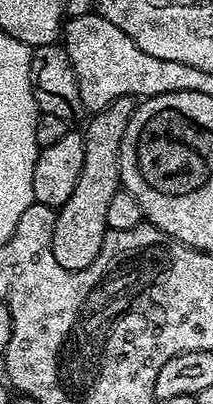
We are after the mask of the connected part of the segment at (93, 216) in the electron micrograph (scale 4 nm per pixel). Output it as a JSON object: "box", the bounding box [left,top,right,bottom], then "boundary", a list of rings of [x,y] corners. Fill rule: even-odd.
{"box":[53,98,136,270],"boundary":[[[118,98],[113,100],[104,110],[96,110],[86,119],[87,130],[82,131],[85,144],[85,164],[81,164],[81,176],[77,176],[77,188],[73,188],[73,196],[58,207],[53,228],[53,260],[66,270],[84,270],[97,260],[101,252],[101,244],[107,235],[105,215],[113,192],[121,189],[119,181],[119,157],[121,156],[121,140],[125,136],[125,128],[129,128],[129,120],[133,116],[136,99]]]}

